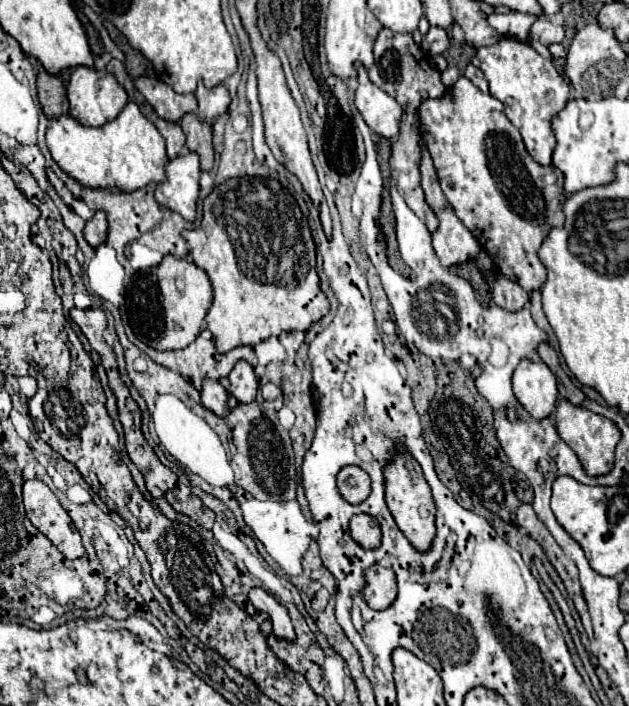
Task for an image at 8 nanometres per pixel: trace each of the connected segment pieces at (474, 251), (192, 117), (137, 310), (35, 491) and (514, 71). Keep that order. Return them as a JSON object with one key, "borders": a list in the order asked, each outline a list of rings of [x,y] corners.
{"borders":[[[[421,139],[421,165],[419,165],[419,171],[421,171],[421,187],[425,191],[425,201],[429,203],[429,207],[433,207],[437,219],[439,219],[439,227],[431,233],[433,237],[433,247],[441,259],[441,265],[443,267],[451,267],[451,265],[457,265],[457,263],[465,263],[469,259],[475,259],[479,255],[479,243],[477,239],[473,237],[473,233],[461,223],[461,219],[453,213],[449,201],[445,199],[443,191],[441,191],[441,185],[439,185],[439,179],[437,179],[437,173],[435,173],[435,167],[433,167],[433,161],[431,161],[431,155],[427,151],[427,145],[425,141]]],[[[187,113],[179,121],[185,137],[187,137],[187,149],[195,151],[201,159],[201,169],[209,171],[213,167],[213,133],[211,133],[211,123],[199,121],[195,113]]],[[[165,255],[157,267],[139,271],[131,277],[127,293],[127,315],[135,335],[153,349],[183,349],[201,331],[207,309],[213,301],[213,289],[207,273],[193,261]]],[[[39,479],[23,483],[23,503],[31,523],[67,557],[79,559],[85,555],[81,535],[71,517],[61,507],[55,493]]],[[[501,37],[495,45],[479,47],[471,63],[485,73],[491,95],[505,105],[505,115],[519,129],[529,155],[541,165],[551,165],[551,155],[555,149],[551,119],[569,101],[569,81],[565,81],[553,63],[539,55],[533,47],[507,37]]]]}

